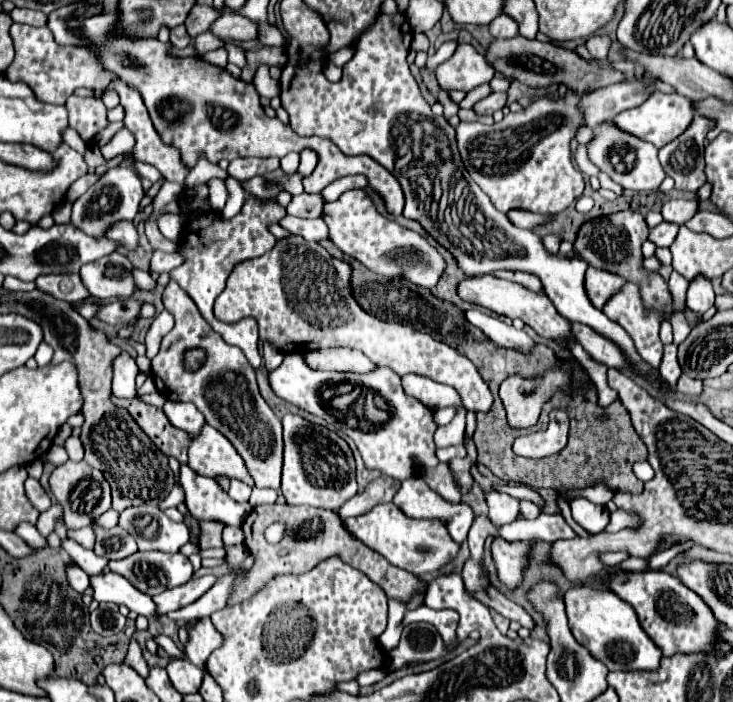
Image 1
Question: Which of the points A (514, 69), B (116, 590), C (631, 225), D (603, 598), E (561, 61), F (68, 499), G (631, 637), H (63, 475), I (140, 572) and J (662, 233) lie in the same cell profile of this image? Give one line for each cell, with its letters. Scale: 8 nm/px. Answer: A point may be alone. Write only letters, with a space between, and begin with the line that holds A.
A E
B
C
D G
F H
I
J

